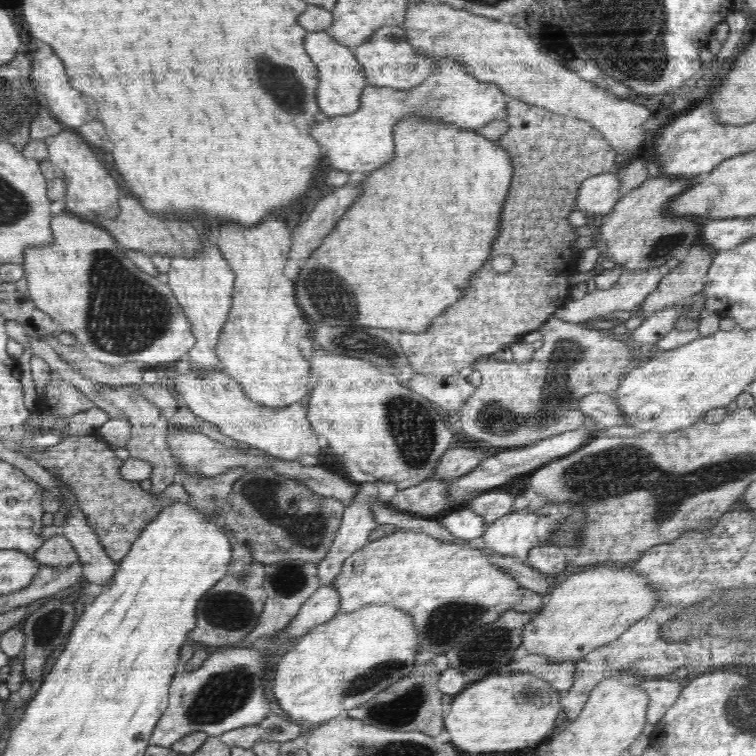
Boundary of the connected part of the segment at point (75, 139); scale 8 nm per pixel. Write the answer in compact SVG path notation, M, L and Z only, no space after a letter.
M63 130L43 140L49 150L48 160L63 170L67 185L66 212L91 222L93 214L104 218L116 218L119 213L119 198L122 189L104 164L96 158L92 146L78 134Z

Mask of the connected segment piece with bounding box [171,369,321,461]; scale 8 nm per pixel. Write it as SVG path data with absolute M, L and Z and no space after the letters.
M191 369L186 374L177 373L171 379L183 403L196 416L218 425L222 433L238 440L245 447L266 452L285 461L296 461L302 455L320 454L321 447L308 420L305 401L285 408L269 408L256 404L246 396L242 386L222 370Z

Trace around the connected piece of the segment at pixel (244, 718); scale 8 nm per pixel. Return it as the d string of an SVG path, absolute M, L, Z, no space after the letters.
M268 637L263 649L242 646L222 647L219 652L213 653L202 665L190 672L180 667L180 670L172 678L172 684L168 690L168 708L160 716L152 731L149 738L150 745L171 748L174 742L178 742L180 738L184 738L188 734L203 732L208 736L219 737L220 734L230 730L255 725L263 721L273 707L273 704L266 700L266 692L264 691L266 680L270 681L270 685L273 677L269 672L264 671L264 659L266 655L276 654L280 646L281 644L277 644L275 638Z

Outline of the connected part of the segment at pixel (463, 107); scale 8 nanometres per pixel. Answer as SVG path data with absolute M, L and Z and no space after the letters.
M435 60L432 75L422 84L411 89L400 90L388 87L368 85L360 95L360 108L352 114L328 117L327 120L316 122L309 130L310 136L325 150L323 152L324 167L344 172L369 173L379 166L390 162L394 156L393 128L394 125L408 115L416 115L418 119L434 119L444 121L448 125L456 125L462 129L476 130L492 120L503 118L507 110L506 96L498 86L491 87L487 82L480 82L477 78L466 73L464 65L457 60Z

